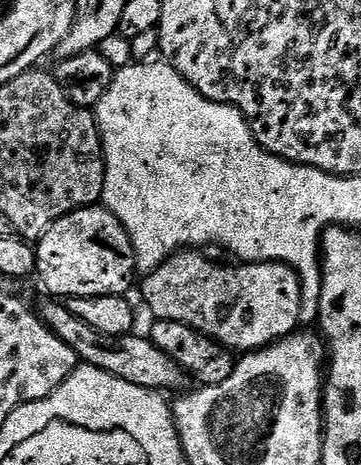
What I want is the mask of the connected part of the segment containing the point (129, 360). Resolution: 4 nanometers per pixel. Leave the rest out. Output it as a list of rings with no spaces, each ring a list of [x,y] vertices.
[[[46,301],[40,307],[40,317],[50,331],[56,333],[58,337],[74,352],[79,360],[85,365],[105,372],[112,373],[113,376],[120,377],[121,380],[128,381],[132,385],[140,385],[141,388],[173,393],[185,390],[189,384],[189,376],[185,371],[179,369],[170,357],[160,352],[152,345],[150,339],[145,336],[138,336],[138,333],[128,335],[108,335],[98,334],[90,325],[76,318],[71,313],[69,306],[58,304],[58,301]]]

